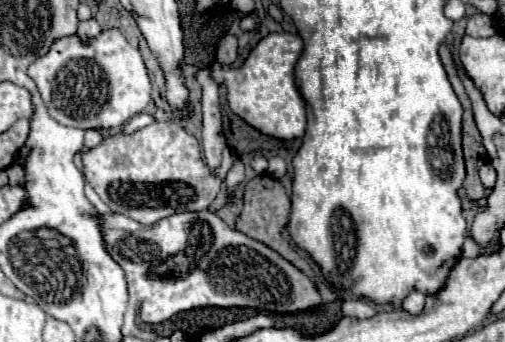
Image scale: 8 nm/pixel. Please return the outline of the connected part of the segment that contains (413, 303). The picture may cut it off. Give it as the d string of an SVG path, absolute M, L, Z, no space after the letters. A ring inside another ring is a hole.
M421 292L409 294L409 296L405 298L405 302L403 302L403 308L405 308L409 314L421 314L423 306L425 306L425 296L423 296Z

